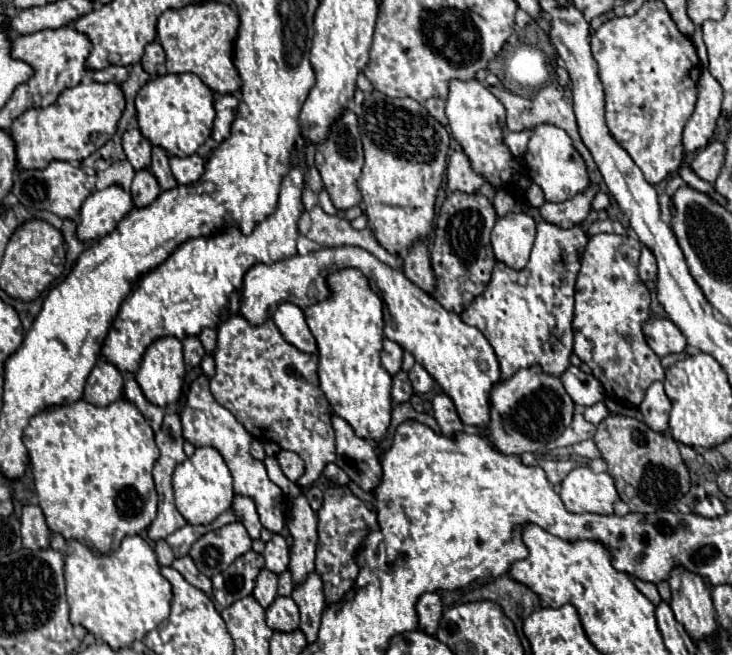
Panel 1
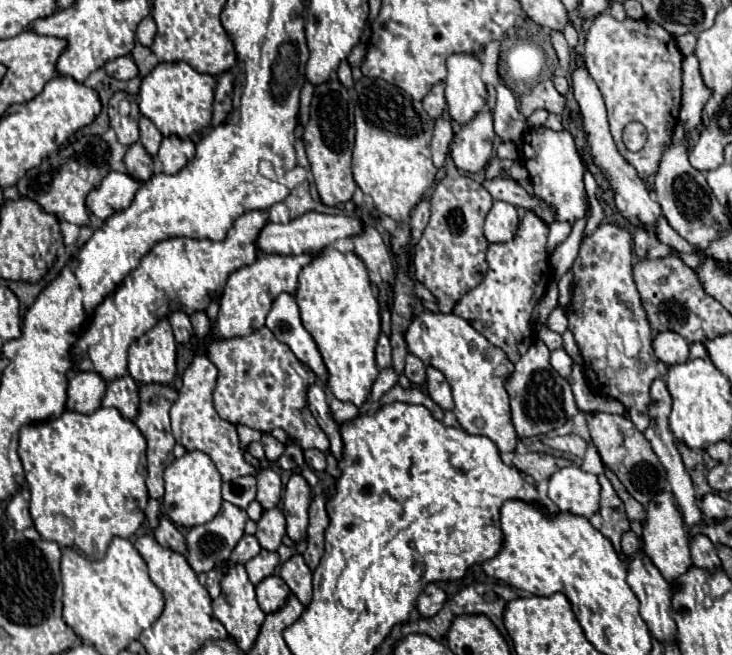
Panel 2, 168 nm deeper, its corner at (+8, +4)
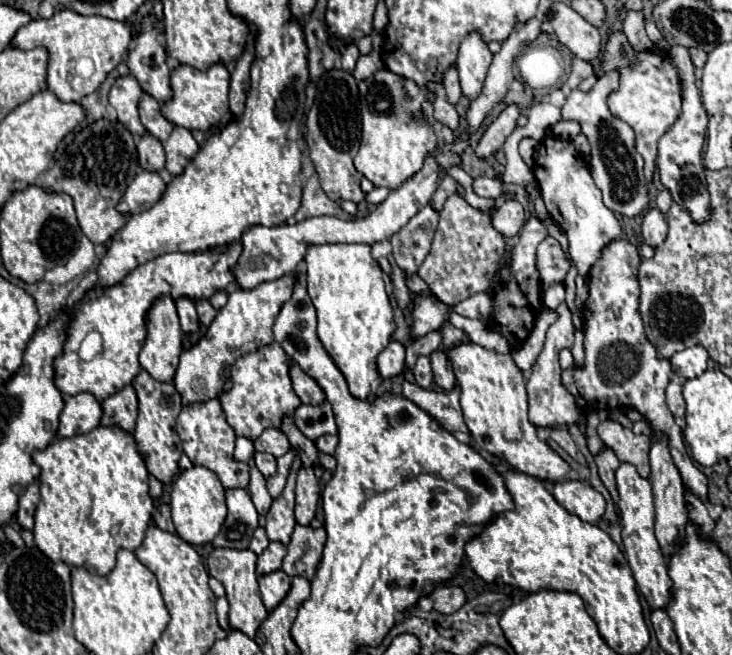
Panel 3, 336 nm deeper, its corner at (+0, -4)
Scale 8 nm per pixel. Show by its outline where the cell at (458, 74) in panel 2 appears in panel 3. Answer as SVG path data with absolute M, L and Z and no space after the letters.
M469 33L459 47L459 59L457 59L457 73L459 73L461 89L469 101L481 95L491 59L493 55L487 49L487 45L481 41L481 37L477 33Z

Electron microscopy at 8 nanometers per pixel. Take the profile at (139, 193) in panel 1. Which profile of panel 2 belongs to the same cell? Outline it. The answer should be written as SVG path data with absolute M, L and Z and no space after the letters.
M139 141L127 147L123 161L125 161L127 173L131 177L141 179L141 181L147 181L151 177L151 165L155 165L155 163L153 163L153 157L147 153L147 149Z

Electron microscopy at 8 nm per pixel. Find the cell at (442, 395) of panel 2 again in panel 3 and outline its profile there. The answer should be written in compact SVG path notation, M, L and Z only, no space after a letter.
M437 349L429 357L431 357L431 367L433 367L437 387L443 391L453 391L455 389L455 375L453 375L451 363L445 357L445 353L441 349Z

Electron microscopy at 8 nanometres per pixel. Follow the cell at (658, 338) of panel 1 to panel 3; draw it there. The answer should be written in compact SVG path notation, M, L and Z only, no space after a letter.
M693 345L675 353L669 361L677 375L683 375L685 379L693 379L707 369L707 359L709 359L707 351L701 345Z

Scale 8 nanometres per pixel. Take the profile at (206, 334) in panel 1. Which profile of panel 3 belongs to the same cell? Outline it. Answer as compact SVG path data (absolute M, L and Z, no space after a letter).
M201 301L201 303L197 305L197 315L199 315L199 323L201 323L203 327L209 327L209 325L213 323L217 311L211 307L209 301Z

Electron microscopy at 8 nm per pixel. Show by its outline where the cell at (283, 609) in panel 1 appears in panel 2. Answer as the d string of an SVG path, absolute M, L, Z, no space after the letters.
M269 575L265 577L257 587L257 601L259 601L259 607L265 611L265 613L273 613L277 611L279 607L283 607L283 603L287 601L287 595L291 593L291 589L287 587L287 583L277 577L277 575Z

